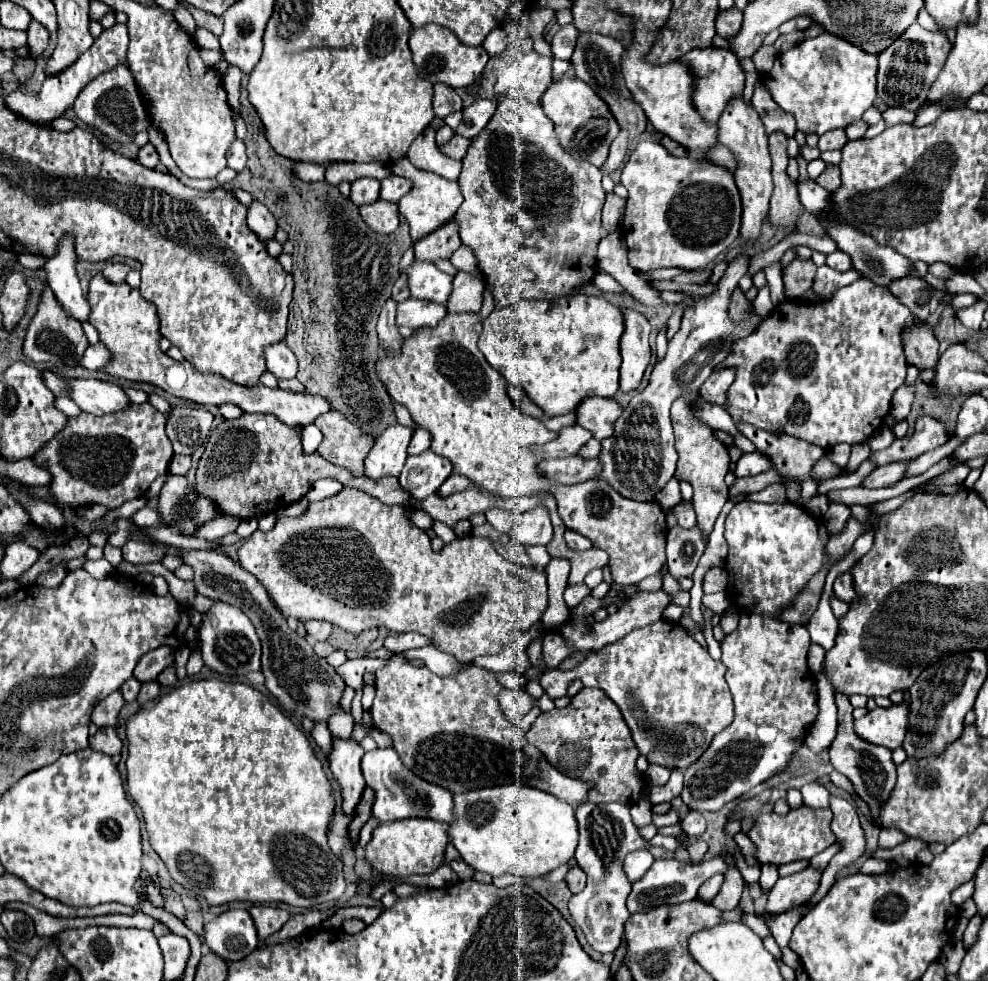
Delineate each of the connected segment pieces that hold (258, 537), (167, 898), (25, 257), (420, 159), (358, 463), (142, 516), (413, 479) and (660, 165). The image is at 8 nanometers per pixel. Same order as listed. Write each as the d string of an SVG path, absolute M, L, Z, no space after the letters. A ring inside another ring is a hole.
M345 486L339 494L325 498L321 502L311 502L307 506L307 510L299 516L299 518L287 518L287 516L279 516L277 524L271 532L253 532L251 538L247 538L243 542L243 546L239 548L239 564L255 574L261 584L265 584L269 596L273 598L273 602L277 604L277 608L285 614L285 616L293 616L299 618L303 622L307 620L327 620L337 628L343 628L347 632L359 634L363 630L369 628L387 628L391 632L419 632L427 638L431 638L435 642L435 646L443 652L453 654L459 662L473 662L473 658L477 656L485 656L485 654L499 654L503 648L507 648L517 636L525 634L533 624L537 624L541 620L541 614L547 608L547 578L545 578L544 569L526 568L509 560L503 560L491 540L487 538L475 538L475 536L457 537L451 544L445 544L442 550L437 554L431 550L431 542L429 536L425 534L425 530L417 528L413 522L409 522L407 518L407 508L405 506L387 506L381 500L369 496L363 490L357 488L349 488Z
M151 876L151 880L153 880L153 884L159 888L159 892L161 892L161 896L163 896L163 908L165 908L167 912L175 914L179 920L183 920L183 918L185 918L185 908L183 908L181 896L179 896L177 892L169 890L169 888L163 888L161 882L159 882L159 876Z
M19 254L19 264L23 268L29 270L41 270L45 264L45 256L37 256L37 254Z
M427 128L411 144L407 158L411 160L413 166L417 166L421 170L435 172L435 174L449 178L449 180L457 180L459 172L461 172L461 160L453 160L453 158L441 154L439 148L435 146L435 142L431 142L431 128Z
M331 410L315 420L315 426L323 432L319 454L335 466L347 468L353 476L365 474L365 458L375 440L359 426L351 424L341 412Z
M148 506L137 511L132 517L131 520L140 527L149 527L149 526L165 526L156 511L156 509L150 508Z
M425 450L419 456L407 456L399 482L401 488L405 488L413 496L415 500L413 510L423 510L421 500L437 492L451 472L453 472L451 460L437 456L431 450Z
M643 140L621 168L621 184L629 192L623 238L629 248L629 264L635 270L699 270L711 264L739 236L741 198L733 176L723 166L675 158L659 142Z

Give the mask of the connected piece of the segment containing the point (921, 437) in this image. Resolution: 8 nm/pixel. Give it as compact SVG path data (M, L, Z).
M919 416L915 420L915 430L911 436L895 440L889 448L871 454L871 458L877 462L877 466L891 462L907 462L925 454L927 450L935 450L937 446L943 446L947 440L949 436L943 422L939 422L933 416Z

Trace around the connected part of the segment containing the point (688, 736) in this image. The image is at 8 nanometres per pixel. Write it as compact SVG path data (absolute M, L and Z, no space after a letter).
M665 618L645 626L635 628L617 642L607 644L605 648L587 654L573 670L551 670L543 672L539 684L543 686L549 698L559 698L567 694L571 680L591 680L593 688L601 688L621 710L633 742L639 748L639 754L647 758L649 764L665 766L667 770L687 770L711 744L713 736L733 722L733 700L725 684L725 666L719 660L713 660L705 648L679 624Z

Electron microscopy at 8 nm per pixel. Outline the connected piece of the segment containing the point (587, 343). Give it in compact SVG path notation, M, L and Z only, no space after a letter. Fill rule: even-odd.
M577 294L555 302L521 299L509 308L491 312L483 322L479 350L507 382L521 386L545 416L567 414L589 396L611 398L617 390L631 392L641 384L651 360L651 326L643 314L633 310L623 312L603 296Z

